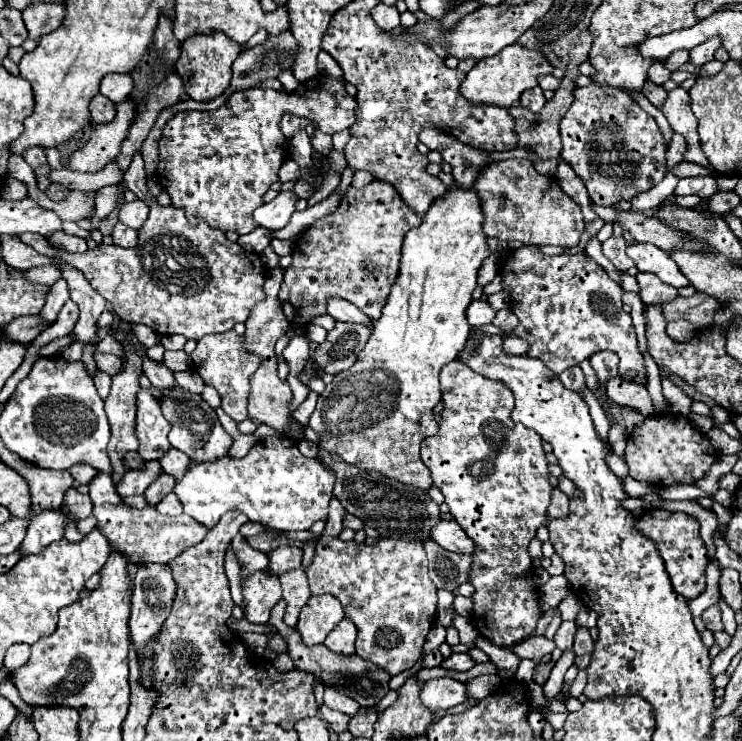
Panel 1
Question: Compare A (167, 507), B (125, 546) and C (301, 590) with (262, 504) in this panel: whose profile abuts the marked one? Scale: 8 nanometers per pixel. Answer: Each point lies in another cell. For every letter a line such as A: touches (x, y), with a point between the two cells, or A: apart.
A: touches (179, 500)
B: touches (196, 519)
C: apart

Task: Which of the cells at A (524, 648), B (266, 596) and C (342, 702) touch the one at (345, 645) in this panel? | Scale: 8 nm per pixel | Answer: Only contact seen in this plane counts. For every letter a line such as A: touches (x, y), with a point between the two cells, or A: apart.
A: apart
B: apart
C: apart

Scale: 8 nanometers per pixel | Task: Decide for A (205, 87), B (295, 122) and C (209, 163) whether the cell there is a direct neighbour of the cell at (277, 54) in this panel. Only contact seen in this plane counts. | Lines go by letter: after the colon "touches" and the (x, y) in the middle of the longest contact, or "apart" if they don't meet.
A: touches (232, 64)
B: apart
C: touches (247, 89)

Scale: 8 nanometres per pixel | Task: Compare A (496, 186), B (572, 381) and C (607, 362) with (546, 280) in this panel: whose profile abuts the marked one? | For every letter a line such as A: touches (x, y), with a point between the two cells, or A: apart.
A: touches (531, 244)
B: touches (566, 368)
C: touches (613, 352)

